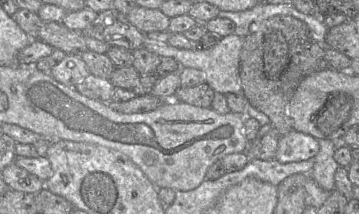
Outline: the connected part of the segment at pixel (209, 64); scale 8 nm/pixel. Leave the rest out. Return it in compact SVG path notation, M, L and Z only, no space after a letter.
M232 34L222 37L213 47L202 49L179 49L168 43L160 43L156 40L148 39L143 43L145 49L152 51L160 57L172 57L176 59L181 67L195 68L205 74L205 83L217 93L229 94L241 92L241 81L239 77L239 56L243 44L243 38Z

